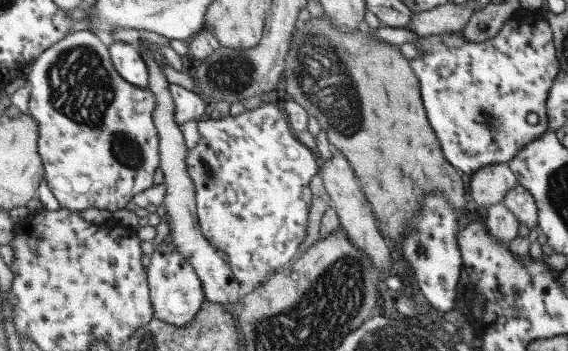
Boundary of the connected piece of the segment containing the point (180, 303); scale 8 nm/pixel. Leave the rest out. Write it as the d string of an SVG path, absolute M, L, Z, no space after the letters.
M172 243L160 244L151 255L148 269L150 295L154 304L155 316L165 323L183 327L201 312L206 303L206 294L201 279L193 265L184 257L182 252Z

